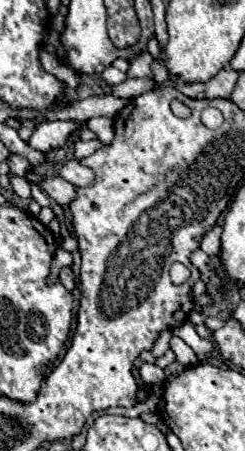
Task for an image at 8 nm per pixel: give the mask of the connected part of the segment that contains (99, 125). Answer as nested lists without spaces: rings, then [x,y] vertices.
[[[99,116],[93,117],[87,121],[87,127],[97,135],[101,143],[109,143],[109,139],[114,137],[114,120]]]

